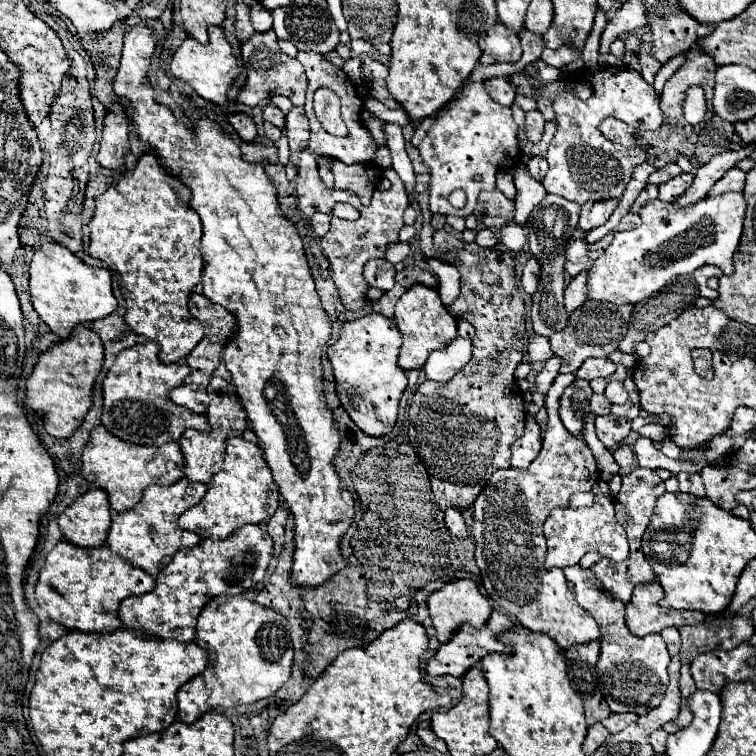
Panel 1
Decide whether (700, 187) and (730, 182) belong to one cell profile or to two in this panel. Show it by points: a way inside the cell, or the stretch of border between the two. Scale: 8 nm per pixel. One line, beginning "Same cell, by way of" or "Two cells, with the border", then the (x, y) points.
Two cells, with the border (707, 197), (707, 194), (709, 193), (709, 190), (713, 187), (713, 184), (715, 184), (717, 180), (720, 180), (731, 168), (734, 167)

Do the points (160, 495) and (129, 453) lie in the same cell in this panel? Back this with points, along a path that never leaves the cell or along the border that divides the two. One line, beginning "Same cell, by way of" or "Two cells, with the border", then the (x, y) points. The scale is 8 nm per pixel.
Two cells, with the border (113, 514), (125, 512), (125, 510), (133, 508), (141, 500), (143, 490), (147, 486), (170, 486), (184, 477)

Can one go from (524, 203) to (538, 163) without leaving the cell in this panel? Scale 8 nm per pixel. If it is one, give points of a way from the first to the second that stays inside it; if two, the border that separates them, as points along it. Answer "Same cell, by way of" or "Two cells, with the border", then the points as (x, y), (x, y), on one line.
Two cells, with the border (526, 167), (529, 169), (531, 176), (535, 178), (535, 180), (541, 181)

